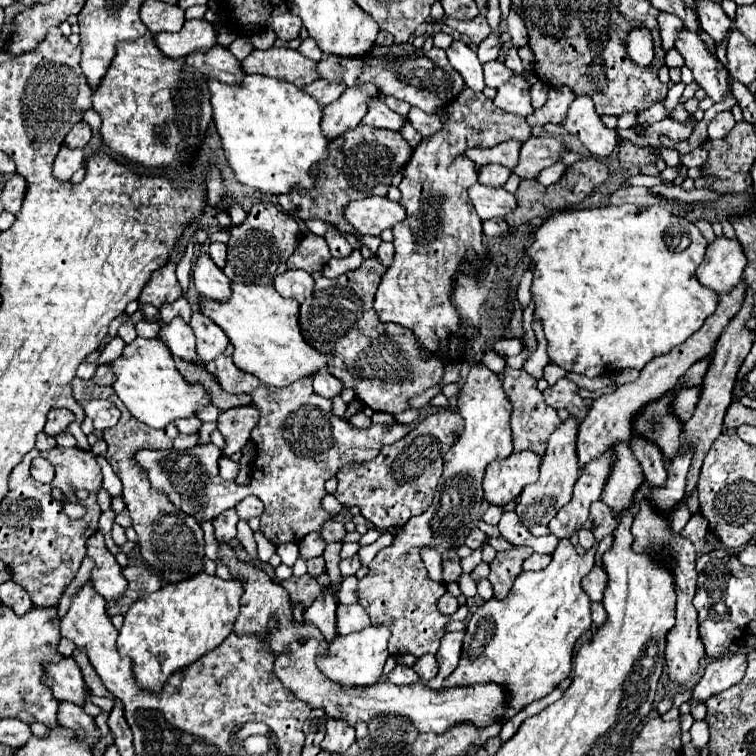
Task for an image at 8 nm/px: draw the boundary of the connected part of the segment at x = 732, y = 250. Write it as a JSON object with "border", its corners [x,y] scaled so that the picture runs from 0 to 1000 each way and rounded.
{"border":[[[954,311],[935,324],[933,343],[922,353],[922,369],[927,377],[946,382],[948,390],[956,390],[962,382],[967,382],[967,377],[980,372],[985,351],[988,340],[980,321]]]}

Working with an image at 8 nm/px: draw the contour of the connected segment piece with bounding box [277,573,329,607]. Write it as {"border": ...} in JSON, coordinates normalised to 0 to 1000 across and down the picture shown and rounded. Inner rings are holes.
{"border":[[[427,758],[425,763],[401,761],[401,763],[385,763],[380,769],[366,769],[366,771],[372,771],[372,776],[377,776],[382,782],[388,800],[401,798],[403,803],[409,803],[411,795],[417,795],[417,790],[422,790],[422,784],[427,782],[427,774],[433,774],[433,769],[435,769],[435,763],[433,763],[433,758]]]}

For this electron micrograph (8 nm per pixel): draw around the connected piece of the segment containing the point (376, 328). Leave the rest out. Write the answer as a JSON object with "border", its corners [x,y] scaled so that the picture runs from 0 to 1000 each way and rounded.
{"border":[[[499,340],[485,343],[470,358],[443,369],[425,366],[417,385],[396,406],[396,433],[403,451],[425,464],[440,467],[433,480],[456,515],[467,515],[470,525],[493,544],[528,546],[538,541],[538,530],[562,520],[583,504],[586,478],[581,472],[560,475],[560,462],[549,456],[549,446],[530,430],[507,430],[493,409],[496,385],[509,361]]]}

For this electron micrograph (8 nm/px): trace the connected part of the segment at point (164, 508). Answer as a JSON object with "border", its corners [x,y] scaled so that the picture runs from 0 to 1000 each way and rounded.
{"border":[[[155,536],[155,541],[160,541],[160,554],[155,560],[155,565],[139,567],[136,570],[136,583],[144,589],[139,607],[147,612],[149,623],[157,628],[160,639],[163,639],[163,663],[165,671],[171,676],[171,684],[176,689],[176,700],[184,708],[184,724],[187,724],[187,737],[194,742],[194,747],[202,750],[202,755],[208,755],[216,769],[239,769],[239,766],[250,766],[255,761],[261,761],[263,755],[269,755],[269,700],[263,697],[263,692],[255,684],[247,684],[242,676],[237,676],[234,671],[229,671],[221,660],[221,655],[216,649],[208,649],[200,644],[194,623],[189,623],[189,618],[179,610],[179,599],[184,594],[226,594],[229,591],[229,581],[237,575],[234,565],[226,560],[216,567],[200,567],[197,562],[189,562],[187,557],[179,557],[173,552],[173,546],[168,546],[168,541],[163,541],[163,536]]]}

